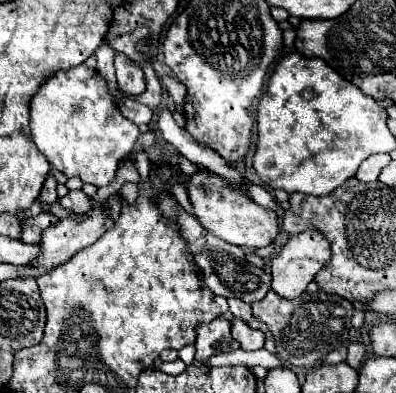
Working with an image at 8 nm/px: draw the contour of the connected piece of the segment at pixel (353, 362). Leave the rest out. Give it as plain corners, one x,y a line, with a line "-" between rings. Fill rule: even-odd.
349,344
349,348
347,348
347,360
345,362
353,370
359,370
363,360
365,360
365,346
363,344

